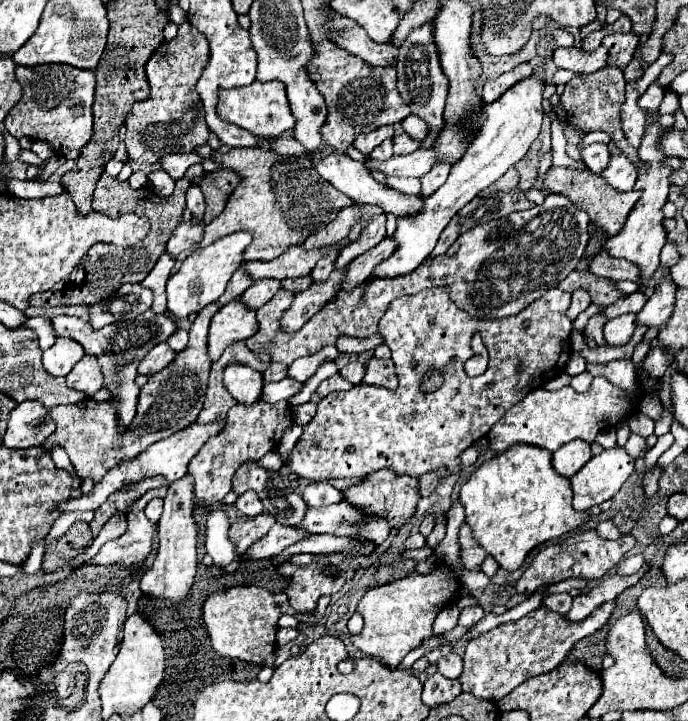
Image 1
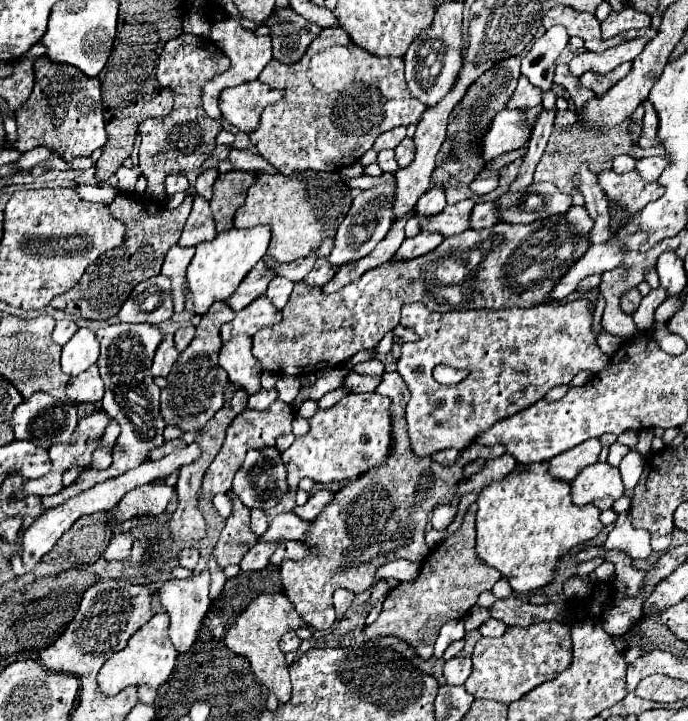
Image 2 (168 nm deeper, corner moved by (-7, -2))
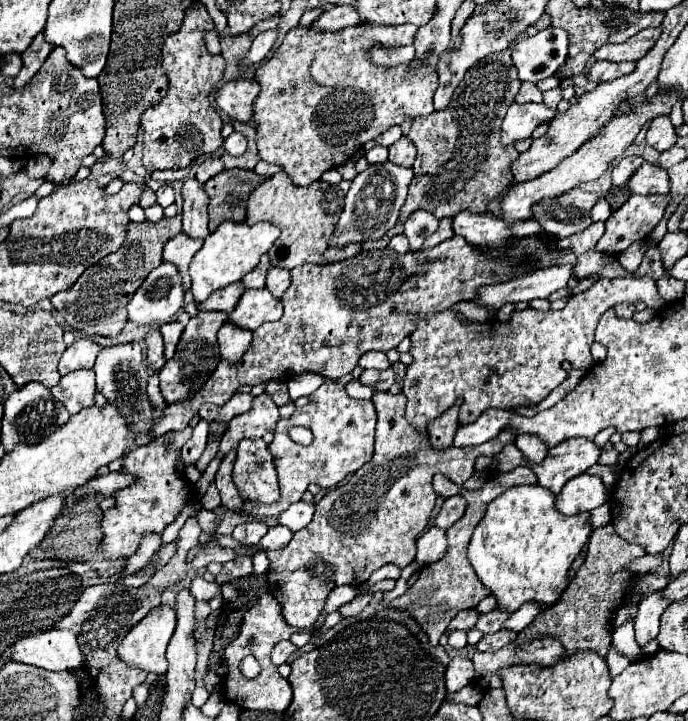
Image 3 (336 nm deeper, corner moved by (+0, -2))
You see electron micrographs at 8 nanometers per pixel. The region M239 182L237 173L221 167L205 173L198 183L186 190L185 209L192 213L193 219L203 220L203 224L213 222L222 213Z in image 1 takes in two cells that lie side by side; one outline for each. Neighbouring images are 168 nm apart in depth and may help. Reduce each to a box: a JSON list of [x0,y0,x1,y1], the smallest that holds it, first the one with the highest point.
[[198,168,240,224],[185,183,205,220]]

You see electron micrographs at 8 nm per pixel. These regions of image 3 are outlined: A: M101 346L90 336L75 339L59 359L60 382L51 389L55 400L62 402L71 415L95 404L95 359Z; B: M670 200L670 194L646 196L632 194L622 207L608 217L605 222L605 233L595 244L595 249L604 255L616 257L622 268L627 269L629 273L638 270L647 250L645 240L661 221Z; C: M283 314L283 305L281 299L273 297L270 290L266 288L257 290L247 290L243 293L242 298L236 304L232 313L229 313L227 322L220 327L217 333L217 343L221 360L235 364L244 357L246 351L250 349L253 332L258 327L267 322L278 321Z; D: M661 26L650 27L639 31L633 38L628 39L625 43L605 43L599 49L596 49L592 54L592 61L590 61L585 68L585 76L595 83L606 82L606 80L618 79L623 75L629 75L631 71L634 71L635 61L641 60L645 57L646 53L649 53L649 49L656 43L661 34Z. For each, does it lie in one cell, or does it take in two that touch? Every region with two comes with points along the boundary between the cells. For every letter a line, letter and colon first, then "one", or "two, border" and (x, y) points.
A: two, border (92, 369), (74, 370), (61, 376)
B: two, border (644, 240), (635, 240), (617, 257)
C: two, border (226, 322), (240, 328), (246, 328), (252, 332)
D: two, border (592, 60), (613, 62), (634, 62)

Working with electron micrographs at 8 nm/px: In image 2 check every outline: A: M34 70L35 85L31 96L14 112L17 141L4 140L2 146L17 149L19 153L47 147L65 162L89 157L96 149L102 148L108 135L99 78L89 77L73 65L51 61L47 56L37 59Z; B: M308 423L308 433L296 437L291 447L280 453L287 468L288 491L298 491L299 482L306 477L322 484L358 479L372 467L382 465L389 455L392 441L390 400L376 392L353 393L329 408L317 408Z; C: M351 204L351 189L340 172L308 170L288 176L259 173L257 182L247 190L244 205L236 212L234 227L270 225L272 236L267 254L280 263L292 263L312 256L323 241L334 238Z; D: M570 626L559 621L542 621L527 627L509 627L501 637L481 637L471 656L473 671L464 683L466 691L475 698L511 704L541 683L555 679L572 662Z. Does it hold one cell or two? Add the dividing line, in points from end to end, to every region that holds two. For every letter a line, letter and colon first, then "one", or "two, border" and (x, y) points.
A: one
B: one
C: one
D: one

